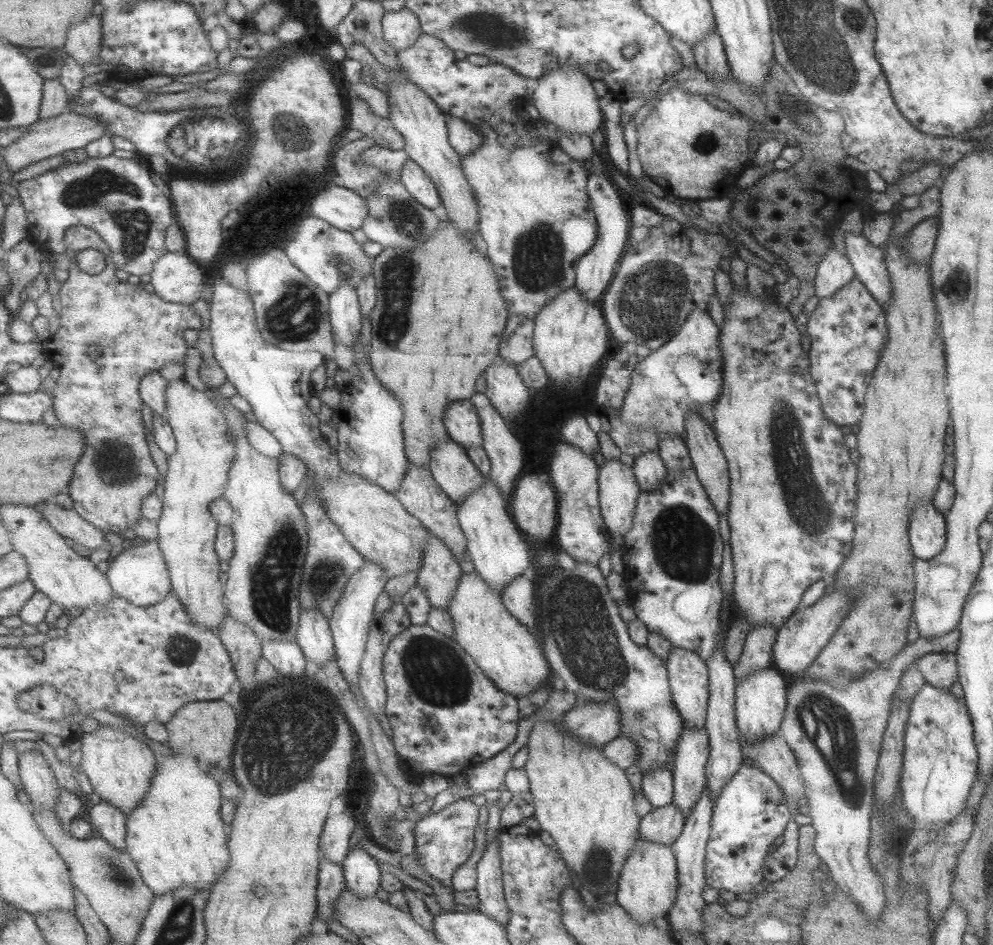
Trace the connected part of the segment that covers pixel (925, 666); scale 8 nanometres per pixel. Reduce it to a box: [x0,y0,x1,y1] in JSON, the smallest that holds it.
[918,652,959,691]

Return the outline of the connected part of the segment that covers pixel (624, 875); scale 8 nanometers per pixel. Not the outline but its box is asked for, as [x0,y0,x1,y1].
[615,840,678,924]

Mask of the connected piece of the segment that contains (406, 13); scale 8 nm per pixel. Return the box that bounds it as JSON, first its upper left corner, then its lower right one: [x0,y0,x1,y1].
[384,8,424,52]

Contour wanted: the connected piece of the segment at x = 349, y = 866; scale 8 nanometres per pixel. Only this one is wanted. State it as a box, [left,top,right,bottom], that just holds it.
[345,845,384,896]

